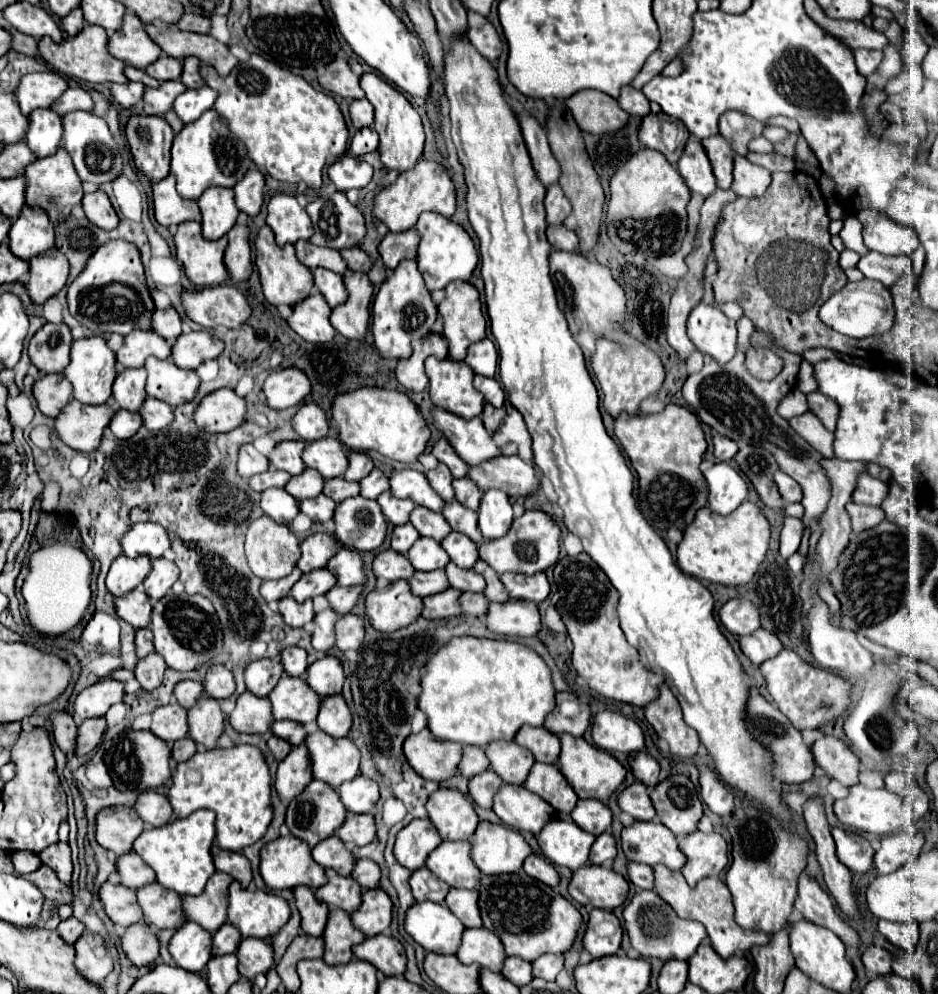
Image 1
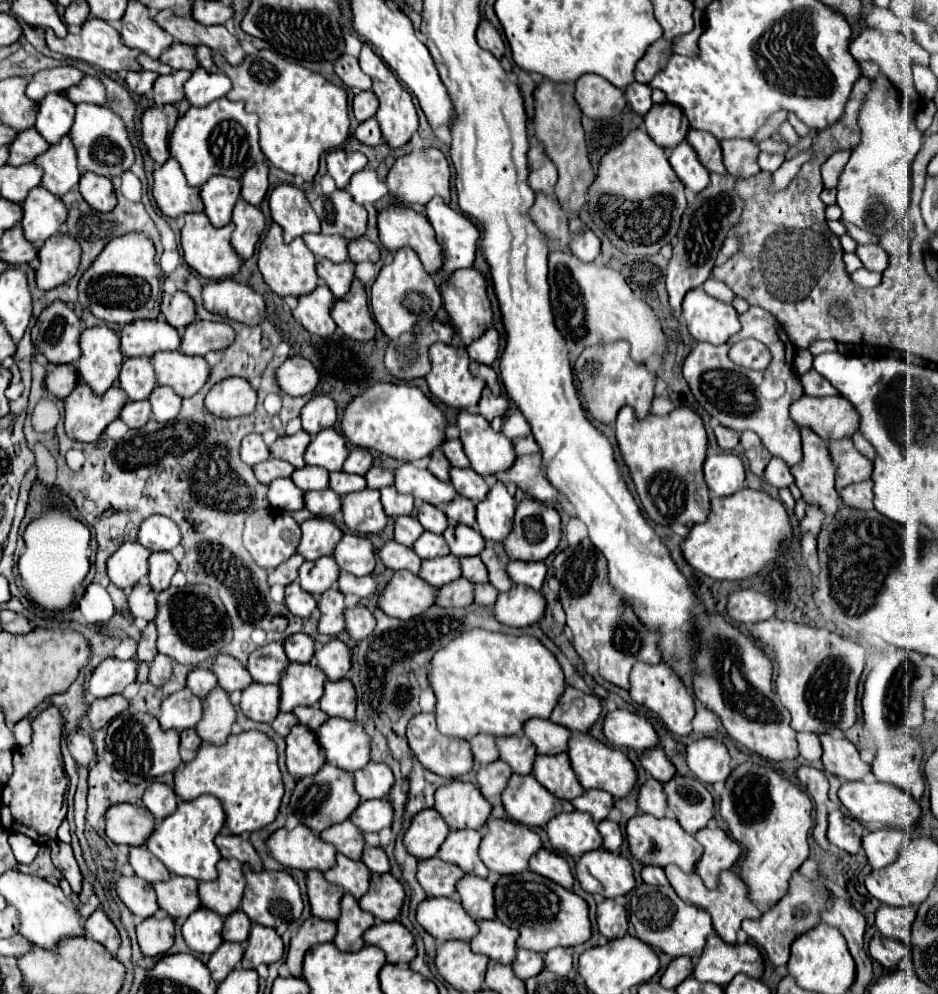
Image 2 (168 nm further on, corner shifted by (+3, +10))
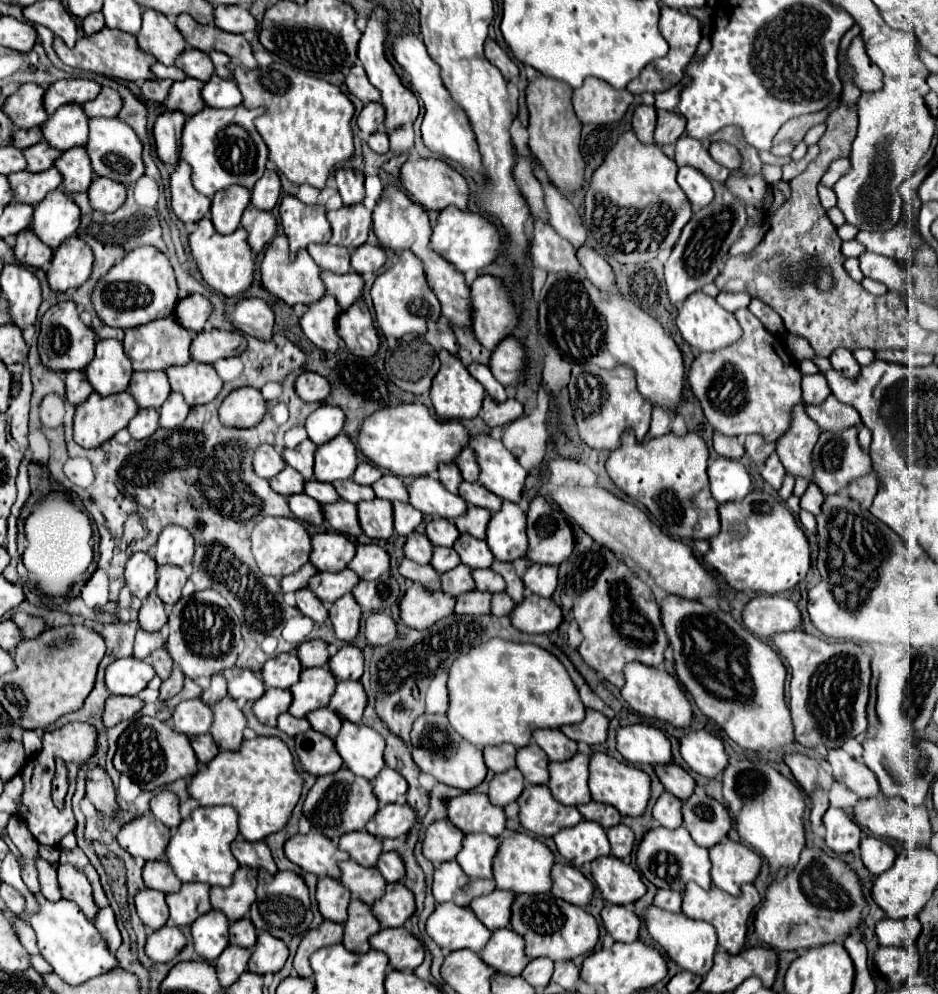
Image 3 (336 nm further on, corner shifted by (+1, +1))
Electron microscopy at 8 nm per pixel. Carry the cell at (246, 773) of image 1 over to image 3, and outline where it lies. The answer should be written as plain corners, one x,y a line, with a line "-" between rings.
266,736
244,740
236,752
218,752
188,784
190,798
198,800
200,806
232,806
238,812
240,834
248,842
264,840
268,834
282,830
300,798
300,790
302,778
294,770
288,746
280,738

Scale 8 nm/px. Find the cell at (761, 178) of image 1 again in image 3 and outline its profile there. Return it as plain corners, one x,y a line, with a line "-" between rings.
712,142
710,144
710,154
720,166
724,166
728,170
738,170
740,164
742,164
740,152
728,142

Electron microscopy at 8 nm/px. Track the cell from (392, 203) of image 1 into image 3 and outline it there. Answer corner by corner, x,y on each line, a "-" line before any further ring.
420,158
416,162
410,162
410,160
404,162
400,168
400,182
402,182
402,188
408,192
408,196
426,210
442,210
446,206
456,206
460,210
466,210
468,184
458,172
454,172
442,160

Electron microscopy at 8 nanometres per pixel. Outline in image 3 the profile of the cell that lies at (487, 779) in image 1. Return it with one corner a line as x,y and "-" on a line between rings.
510,768
502,774
496,774
490,780
490,790
488,790
488,798
494,806
506,806
510,802
514,802
524,790
524,778
520,774
518,768

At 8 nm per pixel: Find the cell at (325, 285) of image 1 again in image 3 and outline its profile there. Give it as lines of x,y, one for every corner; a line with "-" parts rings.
322,270
320,278
326,286
326,292
338,300
342,310
348,310
348,306
352,306
360,298
360,292
364,286
364,280
360,274
356,274
356,272
334,274
334,272

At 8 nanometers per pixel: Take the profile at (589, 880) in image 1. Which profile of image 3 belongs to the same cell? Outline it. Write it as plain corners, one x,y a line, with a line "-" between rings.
614,856
596,858
590,864
590,874
600,890
600,896
612,904
632,904
646,894
640,874

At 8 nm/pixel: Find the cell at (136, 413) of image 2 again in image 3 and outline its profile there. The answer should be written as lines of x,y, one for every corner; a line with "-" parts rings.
138,410
138,414
130,420
128,432
134,440
142,440
152,436
158,430
158,412
152,410

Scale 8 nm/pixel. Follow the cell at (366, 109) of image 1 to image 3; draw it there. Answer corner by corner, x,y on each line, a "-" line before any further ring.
368,102
362,108
362,112
358,114
358,120
356,122
358,122
358,128
362,132
366,132
366,134
372,134
372,132
380,130
382,124
384,124
384,108
382,108
382,104

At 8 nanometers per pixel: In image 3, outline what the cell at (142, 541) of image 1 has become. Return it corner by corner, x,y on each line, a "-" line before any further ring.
166,526
154,546
154,560
158,564
188,564
194,556
194,538
180,526

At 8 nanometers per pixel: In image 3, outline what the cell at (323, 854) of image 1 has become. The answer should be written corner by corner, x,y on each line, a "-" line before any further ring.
366,830
364,832
348,832
348,834
344,834
340,838
338,848
348,852
350,858
356,864
372,868
372,866
376,866
376,860
378,860
378,856
382,852
382,840
374,838

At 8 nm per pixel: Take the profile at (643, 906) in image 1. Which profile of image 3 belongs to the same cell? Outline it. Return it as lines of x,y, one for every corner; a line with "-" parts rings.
650,904
644,910
642,918
646,922
648,934
654,938
654,942
658,942
658,946
664,950
664,954
670,960
674,960
678,966
682,966
684,970
688,970
692,974
700,974
700,976
704,976
712,968
712,956
718,946
716,930
712,924
702,922
702,920
692,920
692,918
684,916
682,912
662,910
654,904

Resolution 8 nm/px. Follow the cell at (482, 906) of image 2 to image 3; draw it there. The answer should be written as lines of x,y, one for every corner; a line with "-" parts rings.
492,890
490,894
482,894
470,902
470,910
476,914
476,918
490,930
494,928
506,928
510,918
510,906
512,906
512,892
506,890

